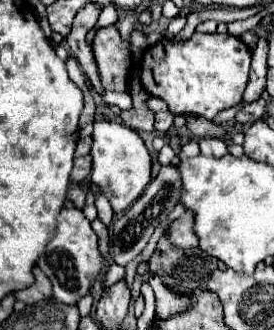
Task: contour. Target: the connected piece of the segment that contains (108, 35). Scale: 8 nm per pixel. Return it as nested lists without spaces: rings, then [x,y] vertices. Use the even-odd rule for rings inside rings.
[[[114,25],[96,31],[92,51],[102,87],[106,91],[128,91],[128,73],[132,67],[128,41],[120,37]]]

